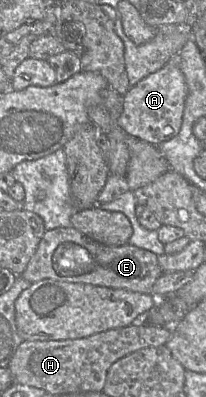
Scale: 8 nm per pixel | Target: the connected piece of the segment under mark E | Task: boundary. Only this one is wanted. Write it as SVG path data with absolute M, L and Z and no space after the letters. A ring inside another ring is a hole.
M58 227L46 230L21 276L31 283L53 279L152 294L153 286L162 274L158 256L150 251L129 243L106 246L88 238L74 227Z

